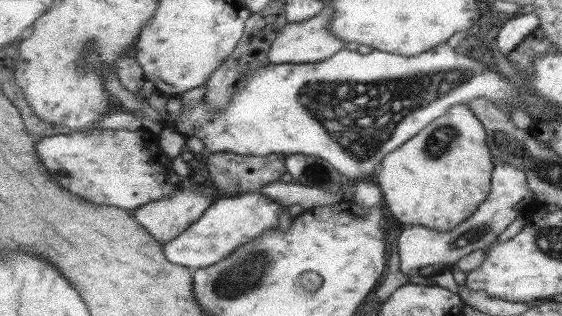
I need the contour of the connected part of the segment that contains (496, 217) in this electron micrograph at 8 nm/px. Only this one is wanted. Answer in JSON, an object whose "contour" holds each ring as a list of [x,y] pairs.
{"contour":[[[494,162],[489,180],[489,193],[476,207],[476,210],[454,229],[438,233],[420,224],[405,228],[396,237],[399,271],[408,276],[416,275],[430,278],[446,268],[454,266],[462,256],[474,250],[485,250],[517,216],[526,214],[527,206],[535,200],[533,192],[527,187],[526,175],[510,164]]]}

